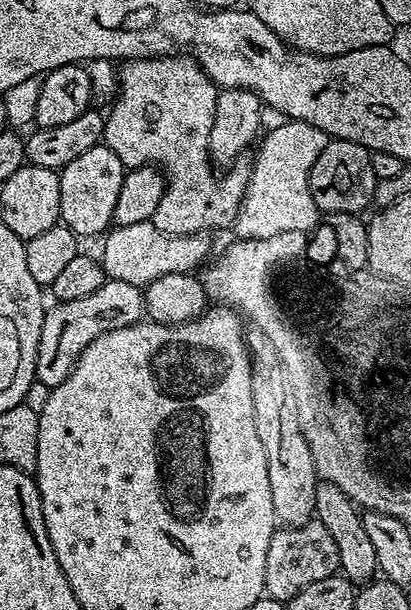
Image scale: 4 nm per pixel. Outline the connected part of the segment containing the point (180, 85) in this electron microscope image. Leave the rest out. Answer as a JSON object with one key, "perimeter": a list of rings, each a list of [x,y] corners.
{"perimeter":[[[187,53],[165,55],[158,59],[129,59],[118,68],[118,96],[103,124],[103,143],[109,149],[113,149],[113,153],[117,153],[117,157],[121,157],[124,168],[130,169],[154,165],[156,168],[162,169],[165,190],[161,197],[161,205],[157,205],[157,213],[153,222],[155,227],[164,231],[166,235],[202,235],[204,233],[212,233],[211,231],[219,231],[222,227],[230,228],[234,224],[235,218],[239,215],[240,204],[243,201],[243,195],[246,193],[248,185],[248,172],[246,170],[231,171],[224,177],[223,184],[219,184],[219,179],[215,176],[216,168],[209,158],[209,133],[213,129],[213,113],[217,109],[219,93],[220,88],[216,87],[212,79],[206,75],[202,65]]]}

